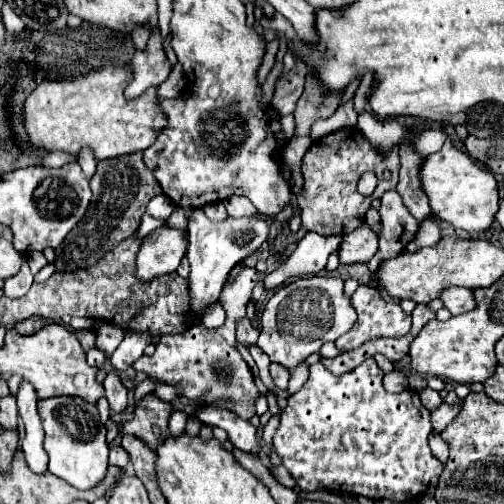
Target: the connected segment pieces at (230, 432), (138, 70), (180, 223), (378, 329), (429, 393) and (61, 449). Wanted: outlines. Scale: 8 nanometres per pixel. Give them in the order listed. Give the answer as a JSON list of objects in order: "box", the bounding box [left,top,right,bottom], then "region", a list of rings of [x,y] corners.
[{"box":[197,409,261,455],"region":[[[219,409],[219,411],[197,411],[197,419],[201,423],[211,423],[211,425],[217,425],[221,427],[229,441],[245,451],[245,453],[251,453],[251,455],[259,455],[261,453],[261,447],[257,443],[257,437],[255,437],[255,427],[249,423],[249,421],[243,421],[241,417],[235,417],[233,413],[227,413],[225,409]]]},{"box":[125,29,171,99],"region":[[[159,29],[151,31],[151,37],[143,51],[135,51],[131,67],[133,67],[135,79],[125,89],[127,99],[139,97],[149,87],[159,87],[169,77],[171,63],[165,55],[163,37],[161,37]]]},{"box":[165,207,192,229],"region":[[[175,207],[175,210],[166,220],[165,226],[177,229],[185,229],[188,225],[189,217],[192,213],[190,208]]]},{"box":[335,285,411,351],"region":[[[359,285],[359,289],[353,293],[351,303],[359,315],[357,323],[345,333],[341,335],[335,343],[341,351],[351,351],[361,347],[365,341],[369,339],[377,339],[377,337],[403,337],[411,331],[411,315],[407,315],[397,303],[387,303],[383,301],[381,293],[377,287],[367,287],[367,285]]]},{"box":[419,387,443,411],"region":[[[425,387],[425,389],[419,393],[419,397],[421,397],[423,407],[429,409],[429,411],[437,409],[437,407],[441,405],[441,401],[443,401],[443,399],[439,397],[439,391],[433,391],[433,389],[429,389],[429,387]]]},{"box":[37,397,109,489],"region":[[[51,397],[37,401],[37,409],[45,431],[43,449],[49,455],[49,471],[77,489],[95,487],[95,483],[105,477],[109,467],[105,425],[99,423],[97,407],[79,397]]]}]

